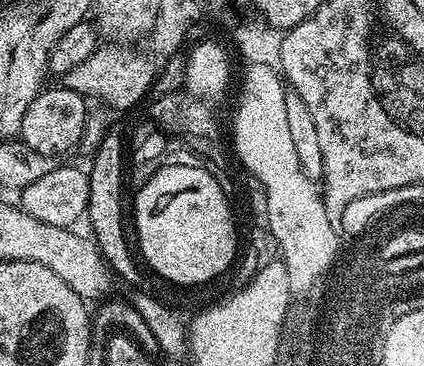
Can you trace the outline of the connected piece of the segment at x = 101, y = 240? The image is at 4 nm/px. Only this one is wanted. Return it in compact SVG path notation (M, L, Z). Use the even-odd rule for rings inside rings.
M107 132L98 146L92 150L92 156L94 159L91 160L90 166L88 165L90 179L84 218L87 223L90 221L91 232L89 233L107 267L118 276L130 274L133 271L129 259L132 246L131 243L130 246L126 243L126 230L122 227L122 182L124 186L128 178L128 150L126 146L122 147L120 135Z

